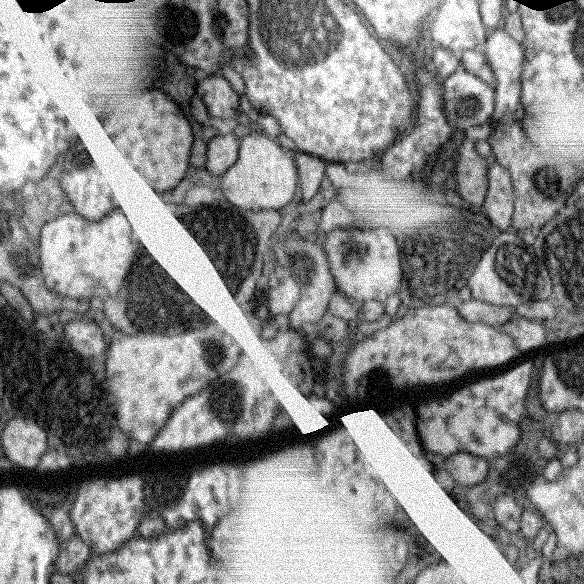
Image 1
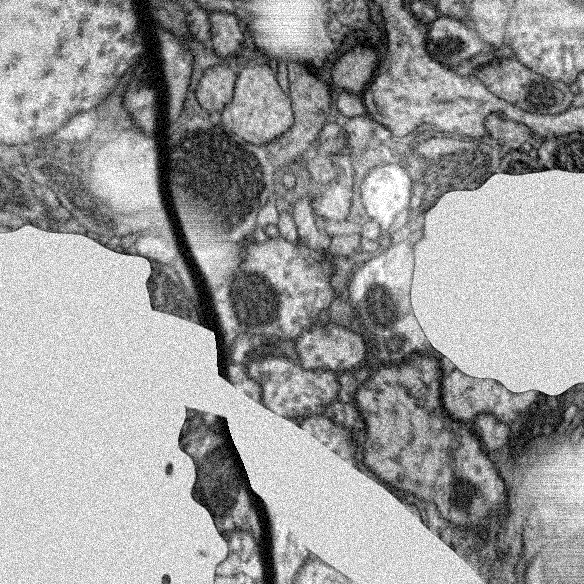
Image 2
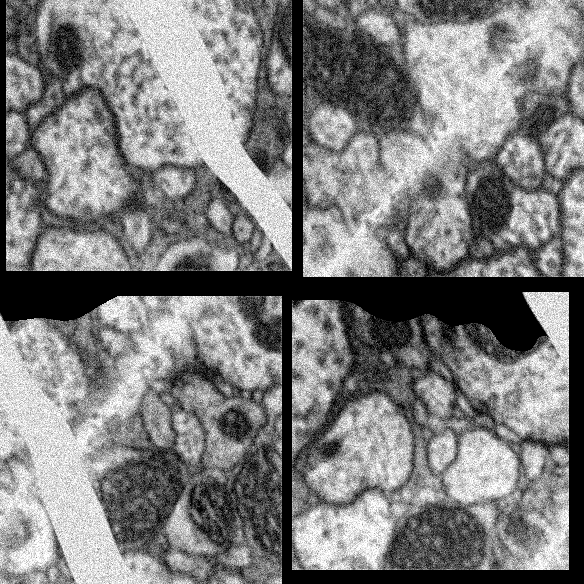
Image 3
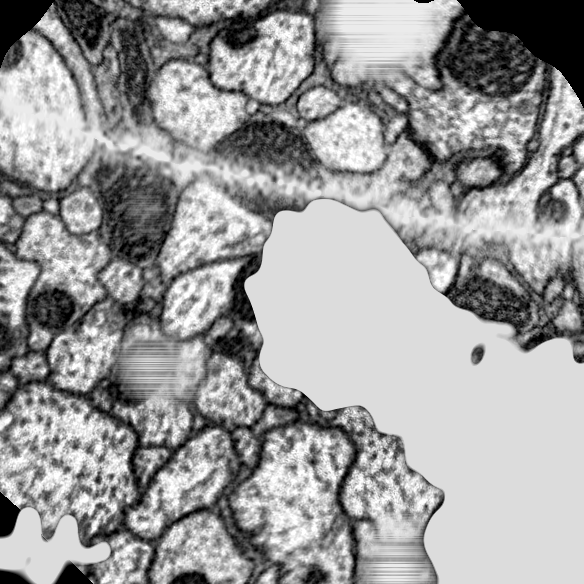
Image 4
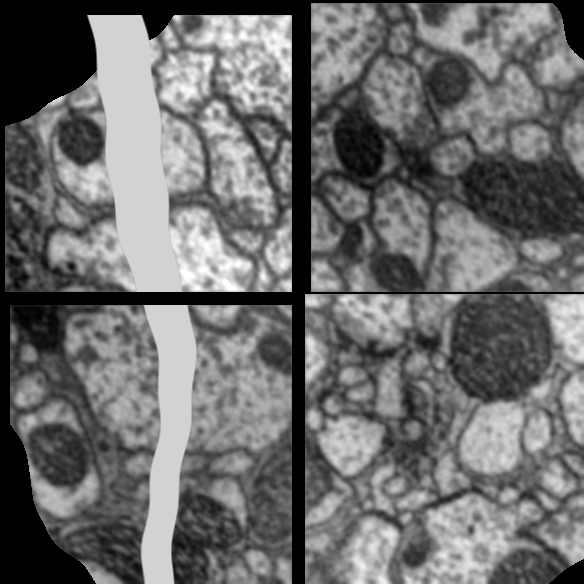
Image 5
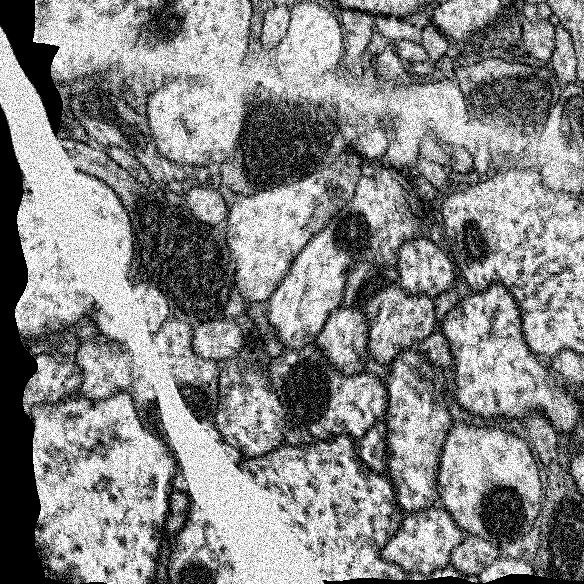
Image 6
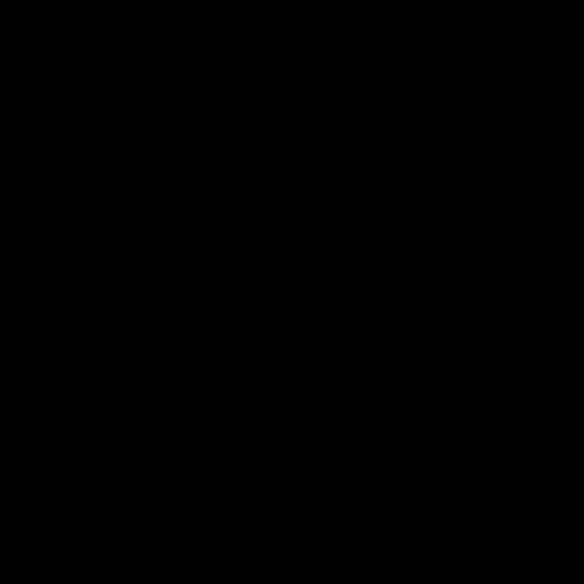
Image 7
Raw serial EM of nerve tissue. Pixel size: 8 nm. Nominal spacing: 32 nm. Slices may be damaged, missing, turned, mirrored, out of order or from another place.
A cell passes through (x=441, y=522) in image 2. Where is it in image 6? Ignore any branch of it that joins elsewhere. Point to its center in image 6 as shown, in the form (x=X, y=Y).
(x=541, y=431)

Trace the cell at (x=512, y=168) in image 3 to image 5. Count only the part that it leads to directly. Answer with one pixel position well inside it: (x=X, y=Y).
(x=345, y=198)

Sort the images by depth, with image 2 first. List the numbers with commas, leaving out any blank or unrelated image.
2, 4, 5, 6, 1, 3

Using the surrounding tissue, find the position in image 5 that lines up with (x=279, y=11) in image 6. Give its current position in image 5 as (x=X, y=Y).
(x=538, y=449)

